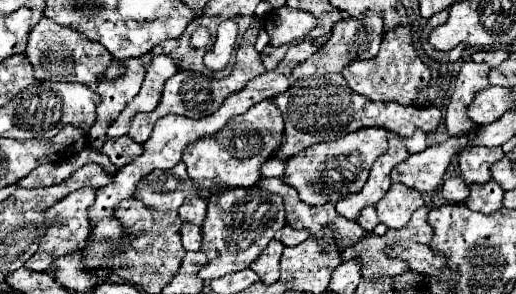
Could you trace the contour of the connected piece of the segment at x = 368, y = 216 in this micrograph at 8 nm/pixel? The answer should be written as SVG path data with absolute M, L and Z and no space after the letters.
M361 211L361 213L359 213L357 223L359 223L365 231L373 231L373 229L375 229L375 225L379 223L379 219L375 217L375 211Z

